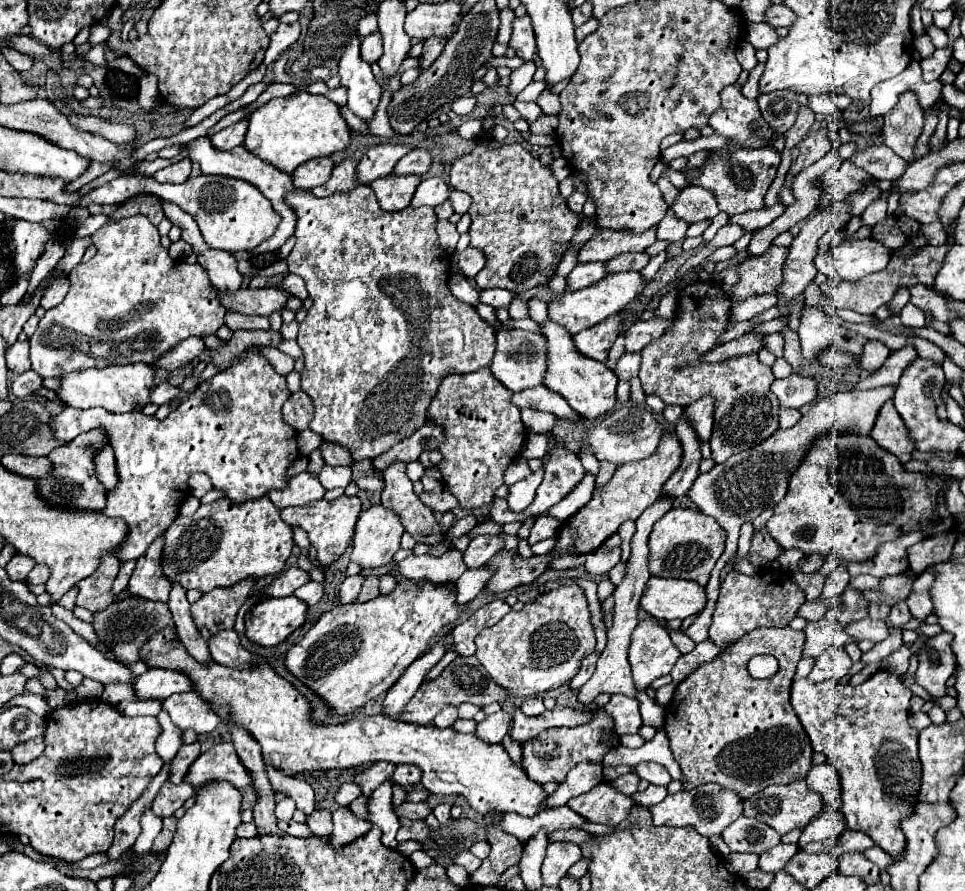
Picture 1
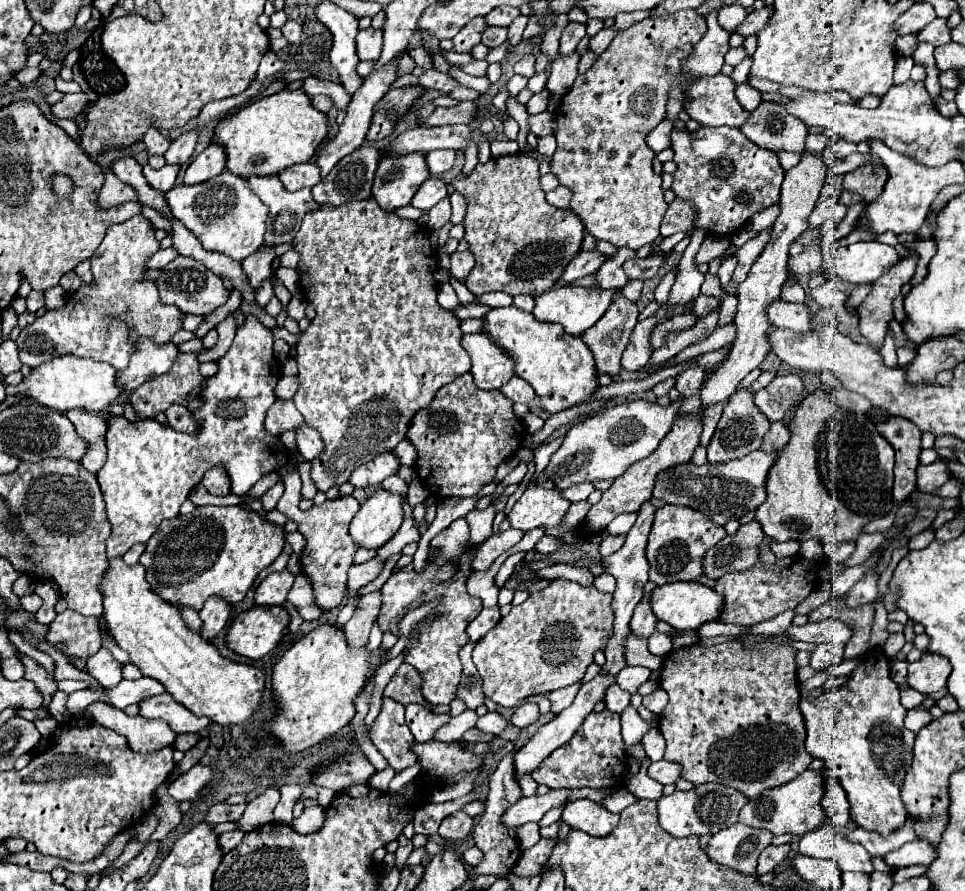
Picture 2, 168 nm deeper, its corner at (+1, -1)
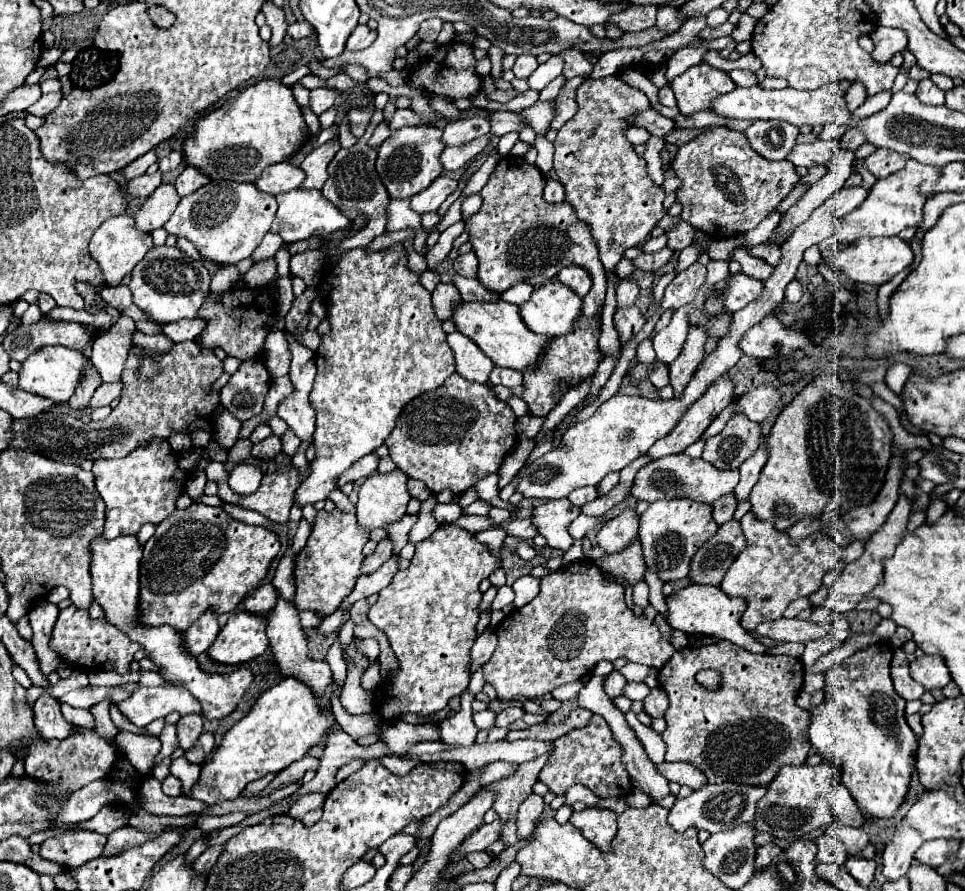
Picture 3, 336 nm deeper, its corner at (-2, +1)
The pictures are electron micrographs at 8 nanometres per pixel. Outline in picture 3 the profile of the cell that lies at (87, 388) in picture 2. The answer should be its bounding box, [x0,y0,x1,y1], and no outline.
[19,346,91,404]

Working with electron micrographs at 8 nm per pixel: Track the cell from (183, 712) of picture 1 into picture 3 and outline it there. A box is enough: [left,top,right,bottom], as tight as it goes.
[117,686,201,726]

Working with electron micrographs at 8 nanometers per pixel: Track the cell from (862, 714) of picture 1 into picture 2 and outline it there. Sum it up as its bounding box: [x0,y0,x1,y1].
[800,650,916,832]

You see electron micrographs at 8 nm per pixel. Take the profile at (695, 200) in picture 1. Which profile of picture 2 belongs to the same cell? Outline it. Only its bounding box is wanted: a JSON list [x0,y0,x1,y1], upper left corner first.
[660,200,692,238]

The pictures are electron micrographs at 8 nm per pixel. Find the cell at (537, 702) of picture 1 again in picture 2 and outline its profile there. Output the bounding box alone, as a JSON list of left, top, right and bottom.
[510,702,540,728]

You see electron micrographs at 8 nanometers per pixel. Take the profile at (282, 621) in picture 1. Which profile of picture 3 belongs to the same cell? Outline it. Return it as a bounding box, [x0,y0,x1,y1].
[209,610,269,664]

